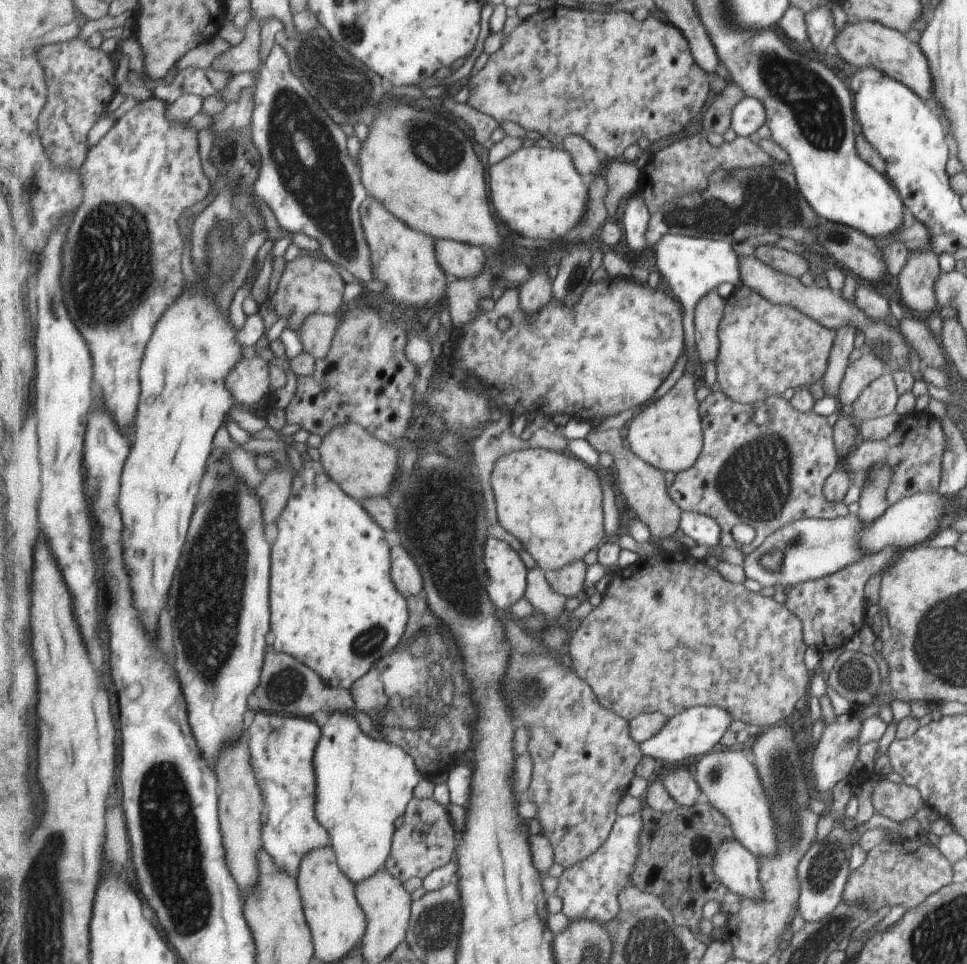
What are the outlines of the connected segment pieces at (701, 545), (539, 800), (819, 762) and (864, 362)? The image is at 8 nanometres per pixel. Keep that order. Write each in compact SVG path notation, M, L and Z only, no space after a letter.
M680 511L678 535L684 534L697 544L697 548L689 551L689 554L701 560L706 554L705 548L713 548L715 544L718 544L720 528L708 516L696 512Z
M544 650L545 655L539 656L523 656L516 654L512 656L510 667L508 668L509 674L504 678L504 694L509 700L509 704L513 706L513 714L517 714L516 725L528 726L531 734L531 740L527 746L531 751L534 760L534 773L529 787L529 800L533 801L538 808L537 819L542 822L544 826L544 836L548 838L554 849L554 861L563 866L564 869L572 867L587 857L591 857L596 850L599 850L604 842L608 840L609 835L612 833L612 828L617 820L617 806L621 802L621 798L625 796L627 784L635 778L635 768L644 757L643 750L640 743L633 738L632 728L630 727L630 720L622 715L618 715L616 711L609 710L601 704L597 698L596 692L589 686L589 682L583 680L577 672L569 672L561 666L561 662L555 653Z
M845 711L835 715L833 722L825 723L822 728L821 736L814 749L808 750L810 755L809 763L812 770L811 776L815 784L815 790L825 792L825 790L831 790L832 786L843 779L848 773L851 772L852 764L855 762L856 754L858 751L857 735L860 733L862 723L857 717L852 717L850 711Z
M863 350L862 355L848 364L838 384L837 403L846 409L859 393L878 376L887 372L884 363L873 353Z

